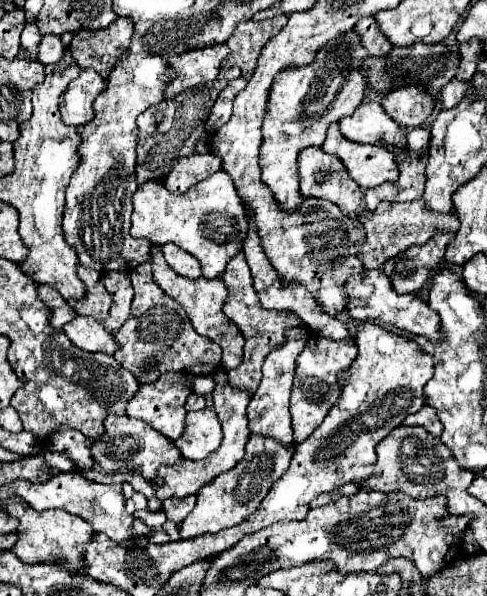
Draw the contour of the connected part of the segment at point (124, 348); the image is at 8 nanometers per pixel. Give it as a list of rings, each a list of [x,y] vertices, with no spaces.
[[[142,263],[134,271],[130,271],[130,279],[134,287],[132,313],[130,319],[122,325],[122,329],[114,335],[114,339],[120,343],[120,351],[114,355],[114,359],[134,375],[142,371],[146,359],[150,357],[158,359],[158,367],[154,371],[138,375],[140,383],[150,383],[158,375],[168,371],[182,371],[190,375],[214,375],[222,359],[222,351],[218,343],[198,335],[192,329],[184,309],[154,283],[150,263]]]

